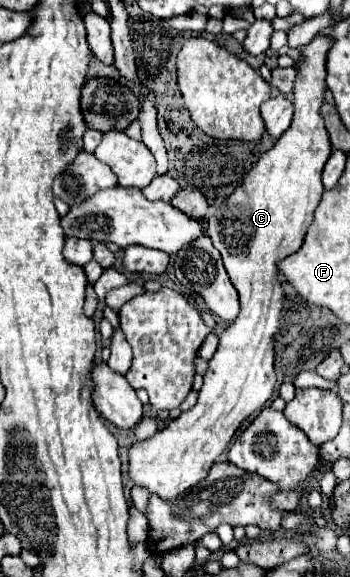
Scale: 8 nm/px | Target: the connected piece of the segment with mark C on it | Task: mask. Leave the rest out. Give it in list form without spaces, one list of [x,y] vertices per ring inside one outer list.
[[[316,35],[310,43],[298,47],[300,61],[296,61],[298,71],[298,83],[294,83],[292,101],[294,101],[294,119],[288,131],[276,141],[276,145],[262,153],[254,169],[244,177],[244,183],[228,197],[224,207],[210,207],[206,221],[214,247],[222,253],[224,267],[232,279],[232,285],[236,287],[240,295],[240,315],[234,319],[232,325],[226,327],[220,335],[220,345],[214,353],[214,357],[208,363],[208,371],[204,375],[204,385],[200,389],[198,403],[182,413],[178,419],[170,421],[162,431],[152,435],[150,439],[136,441],[130,447],[130,463],[128,463],[128,479],[130,483],[144,487],[150,495],[158,495],[160,499],[176,499],[182,491],[190,489],[192,485],[206,479],[210,467],[216,463],[216,459],[226,451],[230,445],[236,429],[240,423],[254,411],[262,409],[264,403],[270,399],[276,383],[274,373],[274,333],[280,325],[280,309],[282,309],[282,285],[276,281],[278,269],[276,261],[296,253],[302,245],[302,239],[306,235],[308,225],[312,223],[314,209],[320,203],[322,197],[322,169],[324,163],[330,157],[330,139],[328,131],[324,127],[324,119],[320,115],[320,107],[324,105],[324,93],[326,93],[326,57],[332,47],[334,39],[328,35]]]

